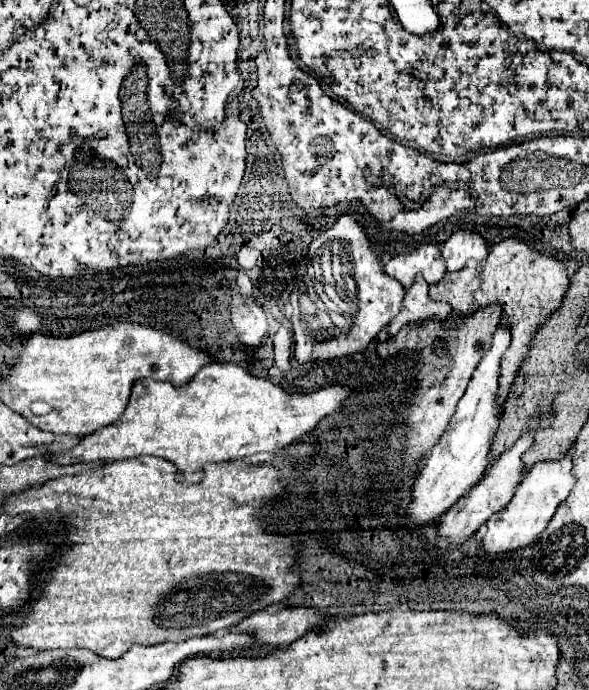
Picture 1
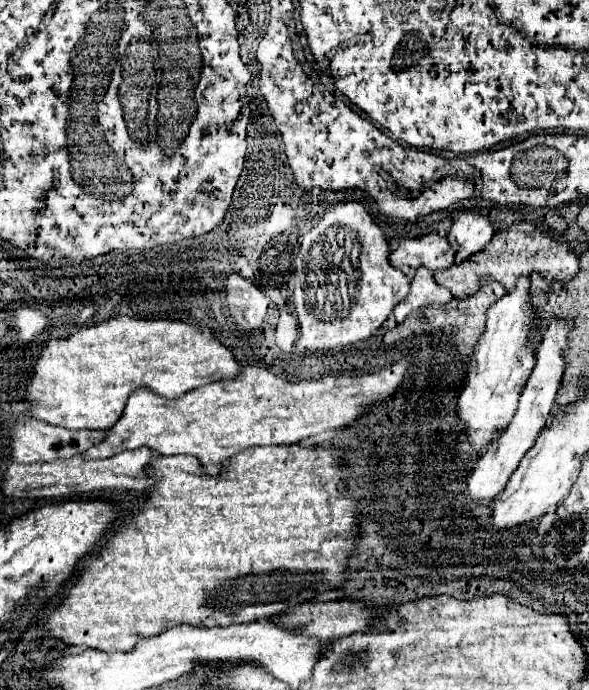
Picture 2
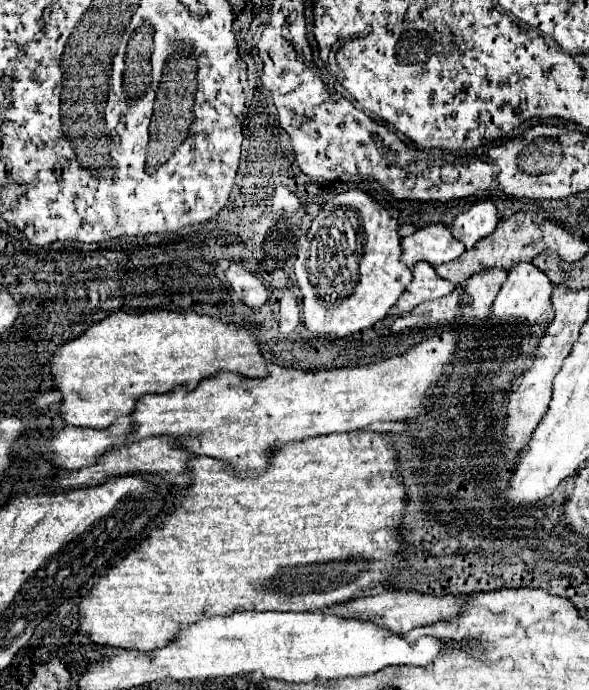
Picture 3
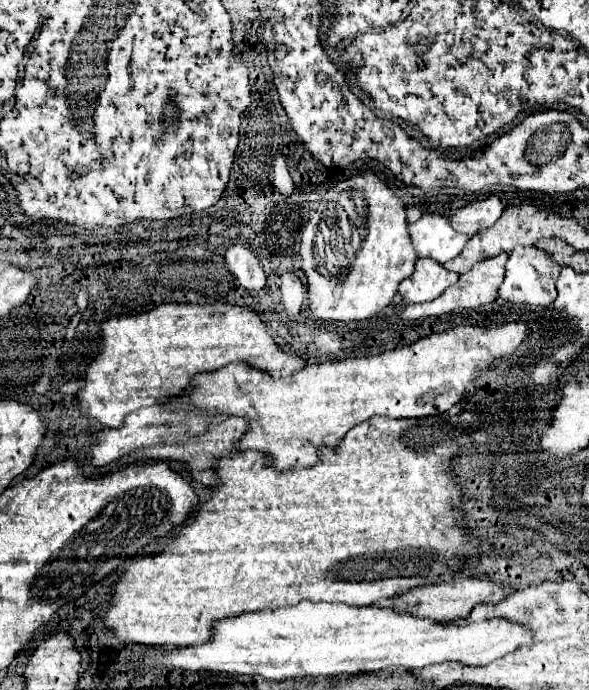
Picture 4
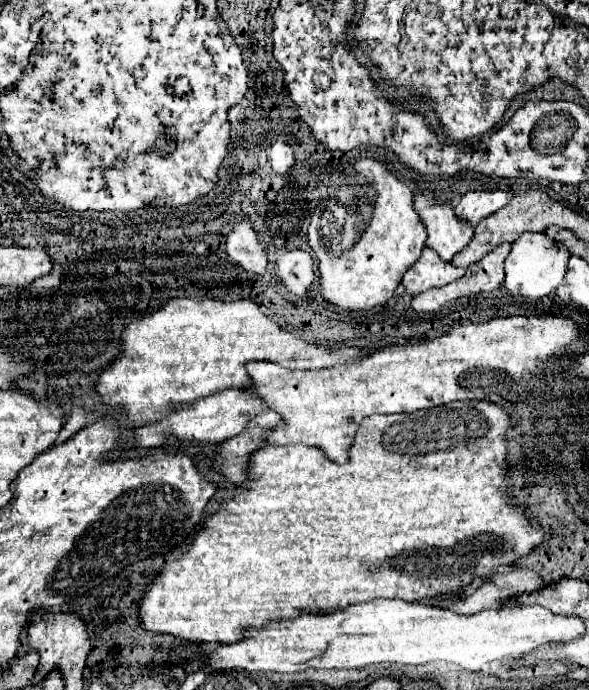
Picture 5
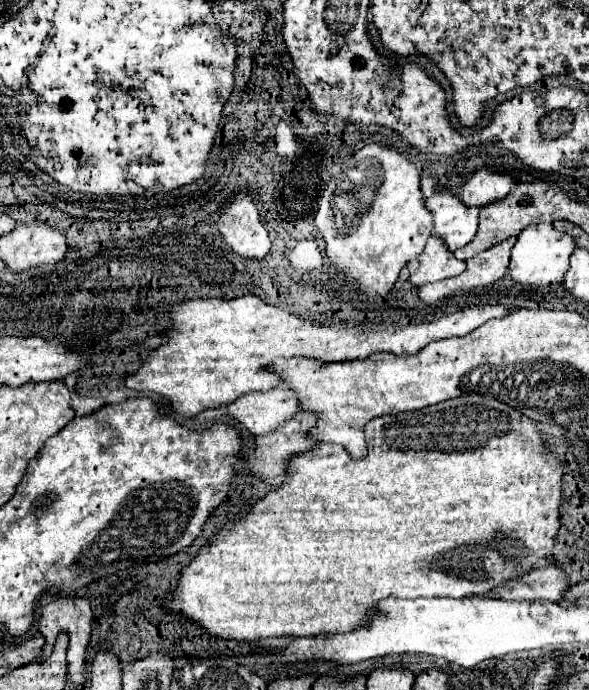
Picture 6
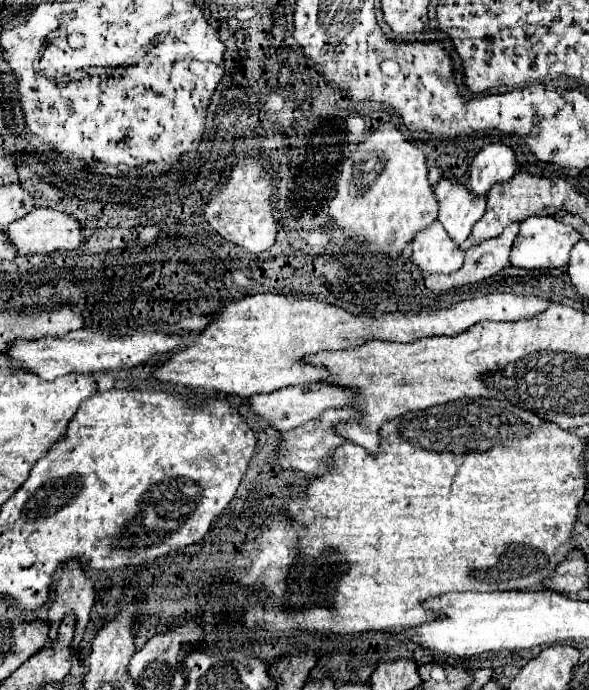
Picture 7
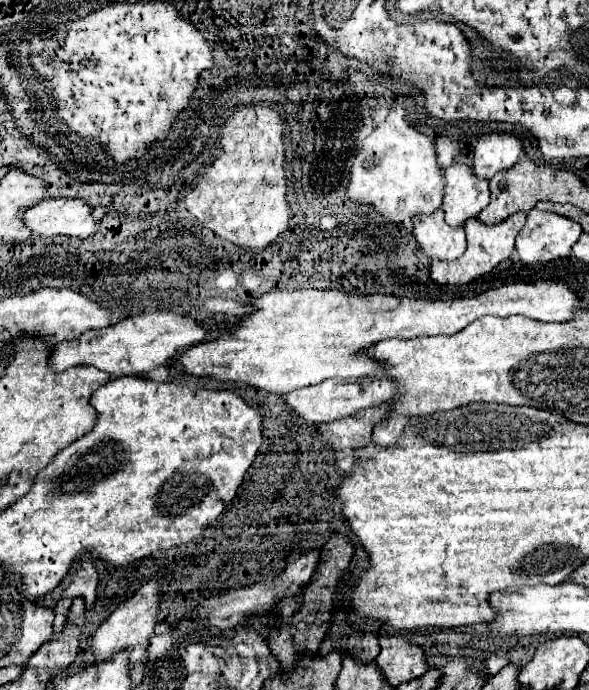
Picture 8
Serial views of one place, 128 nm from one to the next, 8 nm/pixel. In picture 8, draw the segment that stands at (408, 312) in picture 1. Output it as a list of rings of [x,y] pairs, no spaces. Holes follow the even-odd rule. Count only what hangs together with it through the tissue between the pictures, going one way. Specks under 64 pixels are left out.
[[[438,208],[428,216],[414,218],[414,236],[420,248],[432,260],[456,260],[466,250],[464,228],[452,228]]]

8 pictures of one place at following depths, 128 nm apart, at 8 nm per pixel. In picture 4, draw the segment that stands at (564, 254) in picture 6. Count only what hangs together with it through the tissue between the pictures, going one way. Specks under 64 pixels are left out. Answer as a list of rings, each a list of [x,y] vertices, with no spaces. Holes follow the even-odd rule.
[[[536,246],[528,248],[514,248],[506,262],[506,278],[500,284],[500,298],[516,302],[516,304],[530,304],[530,306],[550,306],[556,300],[556,286],[554,282],[560,276],[560,266],[548,256],[544,250]]]

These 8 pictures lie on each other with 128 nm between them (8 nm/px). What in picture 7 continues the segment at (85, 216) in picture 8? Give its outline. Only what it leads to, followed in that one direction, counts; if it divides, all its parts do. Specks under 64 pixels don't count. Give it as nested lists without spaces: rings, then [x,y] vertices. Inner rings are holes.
[[[34,208],[22,220],[16,220],[14,224],[8,226],[8,238],[18,248],[18,254],[46,254],[54,250],[74,250],[84,240],[80,220],[64,212],[56,212],[54,208]]]

